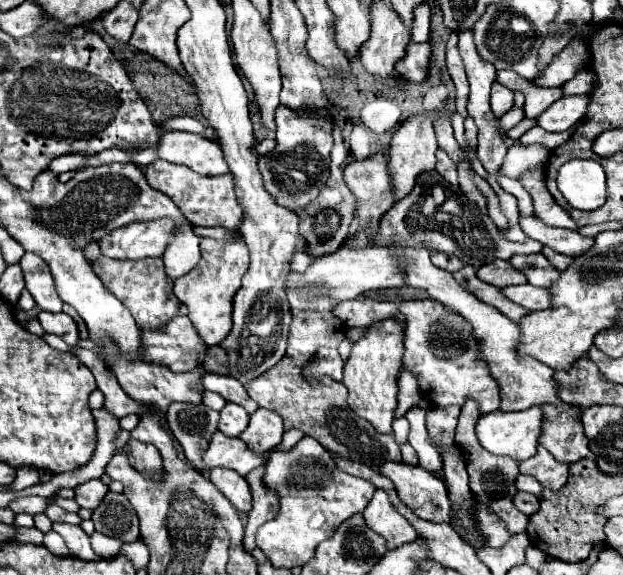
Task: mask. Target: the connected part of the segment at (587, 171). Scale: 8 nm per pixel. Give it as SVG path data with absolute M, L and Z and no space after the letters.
M575 159L562 165L557 187L571 207L593 211L605 203L605 173L597 161Z

